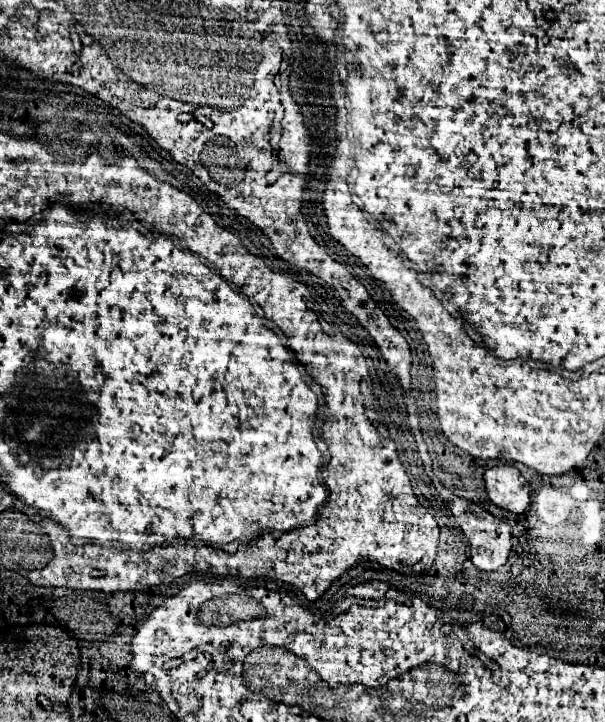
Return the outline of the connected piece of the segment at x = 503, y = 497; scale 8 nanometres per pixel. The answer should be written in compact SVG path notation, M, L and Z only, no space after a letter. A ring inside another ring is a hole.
M496 465L484 473L490 501L510 513L522 515L530 509L530 485L514 465Z

